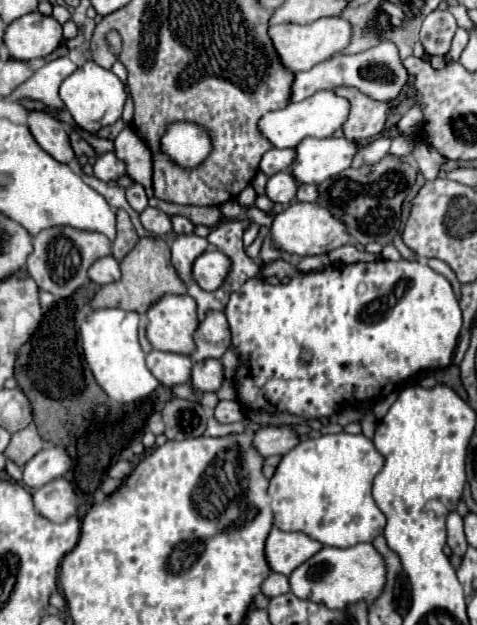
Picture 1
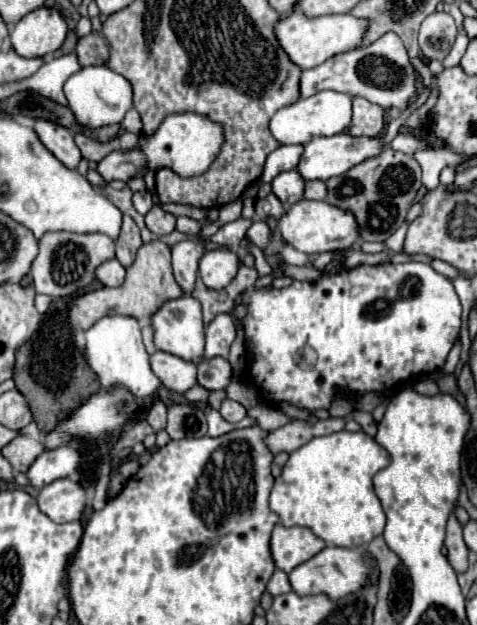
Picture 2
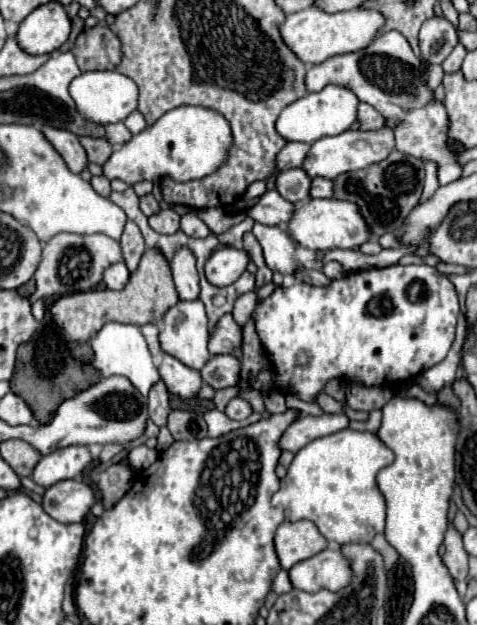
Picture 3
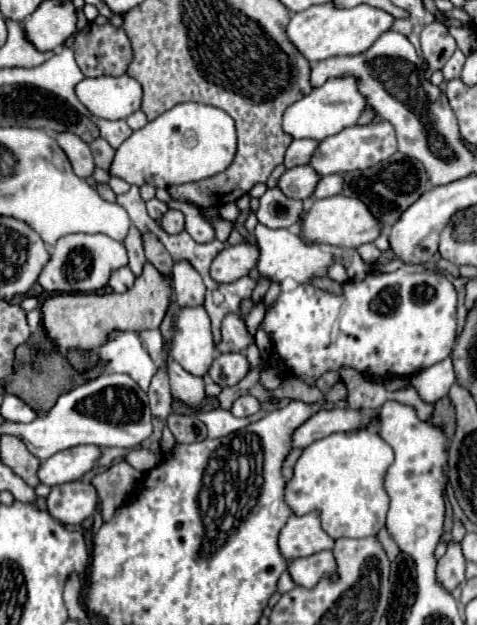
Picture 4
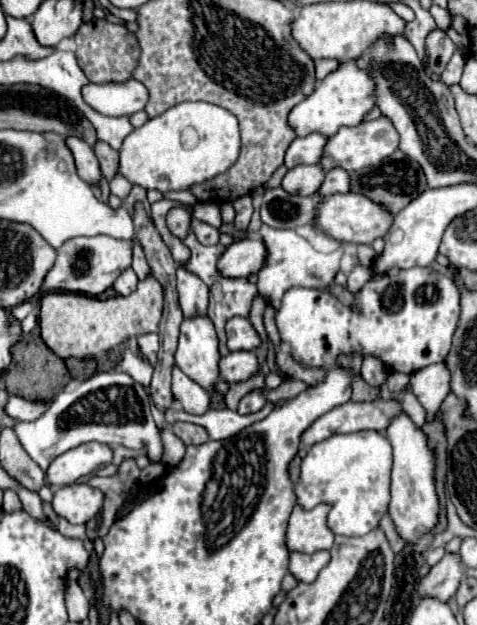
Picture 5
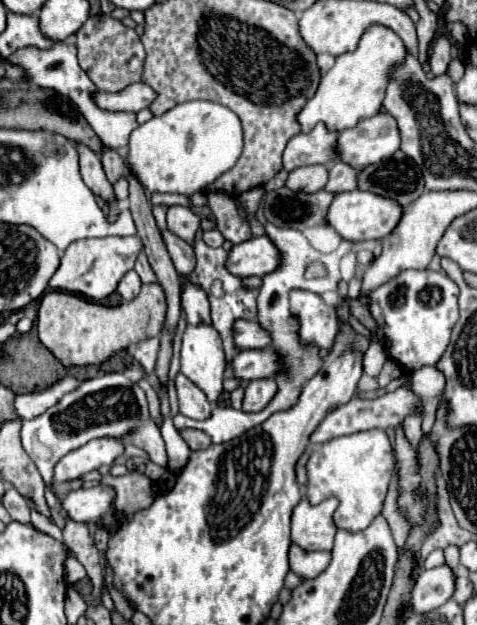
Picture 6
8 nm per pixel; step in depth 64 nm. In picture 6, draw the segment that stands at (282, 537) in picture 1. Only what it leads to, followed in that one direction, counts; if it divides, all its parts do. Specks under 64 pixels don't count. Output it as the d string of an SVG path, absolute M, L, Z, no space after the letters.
M302 498L292 512L292 542L304 550L332 550L336 534L332 514L336 508L336 498L328 498L320 504L310 504L308 498Z

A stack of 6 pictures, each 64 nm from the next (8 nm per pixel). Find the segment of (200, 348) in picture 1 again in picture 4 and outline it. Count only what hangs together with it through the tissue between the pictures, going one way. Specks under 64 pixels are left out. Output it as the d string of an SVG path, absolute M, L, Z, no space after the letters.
M228 314L222 322L222 342L218 344L220 352L242 352L254 342L244 320L238 314Z

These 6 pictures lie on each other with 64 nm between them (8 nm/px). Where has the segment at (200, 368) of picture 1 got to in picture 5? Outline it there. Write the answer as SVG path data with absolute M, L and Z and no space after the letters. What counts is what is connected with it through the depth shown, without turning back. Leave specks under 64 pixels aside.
M232 352L220 360L220 376L228 384L244 382L258 372L258 358L254 352Z

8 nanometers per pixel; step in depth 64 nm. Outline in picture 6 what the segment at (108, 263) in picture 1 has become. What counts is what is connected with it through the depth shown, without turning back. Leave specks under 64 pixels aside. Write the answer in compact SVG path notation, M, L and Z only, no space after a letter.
M130 270L118 284L118 294L124 298L124 300L134 300L138 294L140 294L140 288L142 288L142 282L140 282L140 276Z

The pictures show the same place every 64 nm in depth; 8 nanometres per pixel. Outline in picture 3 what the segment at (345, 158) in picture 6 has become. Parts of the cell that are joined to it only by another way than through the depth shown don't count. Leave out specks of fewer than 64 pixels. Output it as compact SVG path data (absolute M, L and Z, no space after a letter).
M382 126L378 130L346 130L336 136L320 138L318 142L312 144L306 160L304 160L304 170L308 176L324 176L324 178L336 178L344 172L350 170L360 170L368 168L376 162L382 162L388 158L388 154L394 150L394 130L390 126Z

